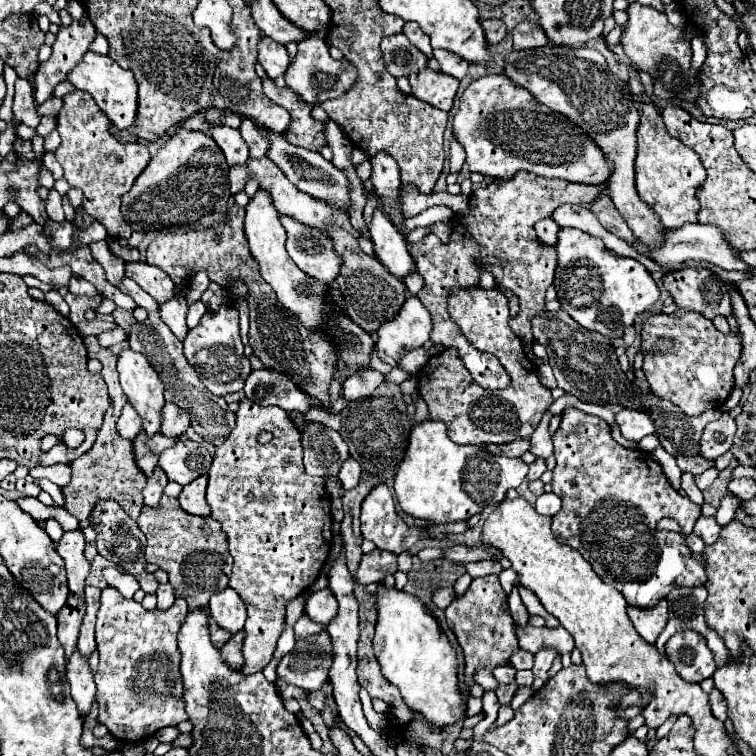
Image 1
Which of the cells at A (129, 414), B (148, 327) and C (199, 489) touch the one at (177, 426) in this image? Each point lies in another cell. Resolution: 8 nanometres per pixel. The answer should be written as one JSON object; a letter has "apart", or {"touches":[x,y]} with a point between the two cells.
{"A":"apart","B":{"touches":[182,408]},"C":"apart"}

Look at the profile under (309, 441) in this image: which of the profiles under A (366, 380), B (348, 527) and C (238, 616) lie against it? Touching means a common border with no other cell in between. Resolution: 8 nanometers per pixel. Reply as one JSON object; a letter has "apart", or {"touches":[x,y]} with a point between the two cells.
{"A":"apart","B":{"touches":[337,432]},"C":"apart"}

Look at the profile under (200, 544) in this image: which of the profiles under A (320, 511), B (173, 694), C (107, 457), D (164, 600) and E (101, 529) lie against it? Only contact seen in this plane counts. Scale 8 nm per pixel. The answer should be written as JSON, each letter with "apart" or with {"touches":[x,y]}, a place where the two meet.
{"A":{"touches":[227,544]},"B":{"touches":[184,601]},"C":{"touches":[139,512]},"D":{"touches":[173,589]},"E":{"touches":[145,538]}}

